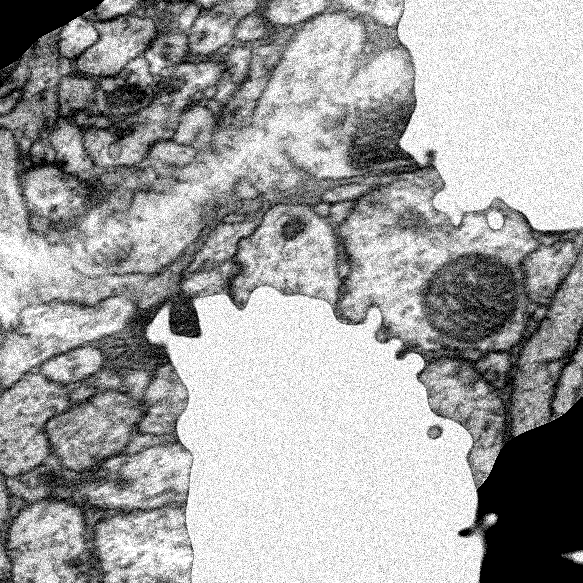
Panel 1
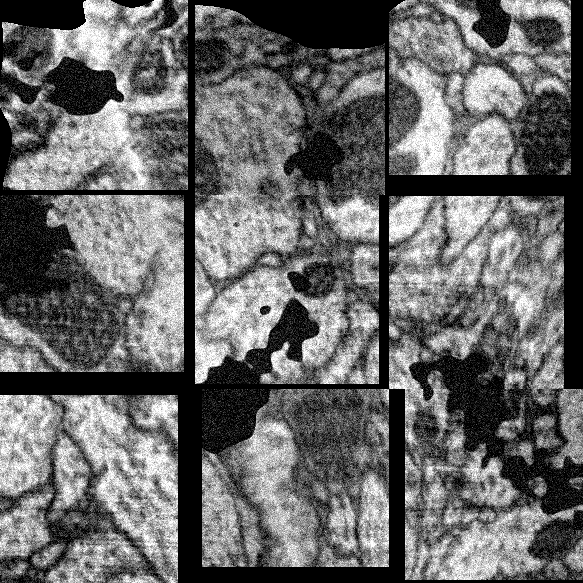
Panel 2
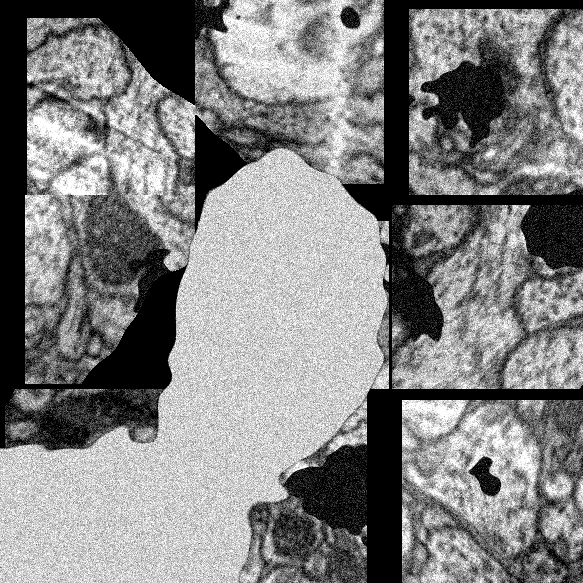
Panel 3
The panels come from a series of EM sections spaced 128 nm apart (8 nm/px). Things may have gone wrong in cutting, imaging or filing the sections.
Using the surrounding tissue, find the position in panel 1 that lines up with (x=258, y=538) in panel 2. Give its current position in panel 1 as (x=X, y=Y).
(x=136, y=445)

